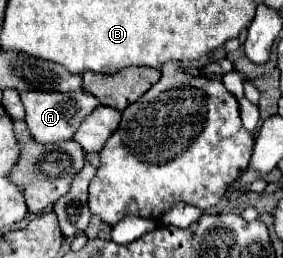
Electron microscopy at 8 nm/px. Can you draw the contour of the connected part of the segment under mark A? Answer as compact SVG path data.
M32 90L32 92L22 92L20 98L22 98L22 104L26 108L26 124L28 124L28 130L32 134L32 138L40 144L56 144L56 142L66 142L66 140L72 140L74 132L78 130L78 126L82 124L82 120L98 106L98 100L80 90L80 92L72 92L74 96L70 98L64 98L62 94L58 92L40 92L40 90Z

